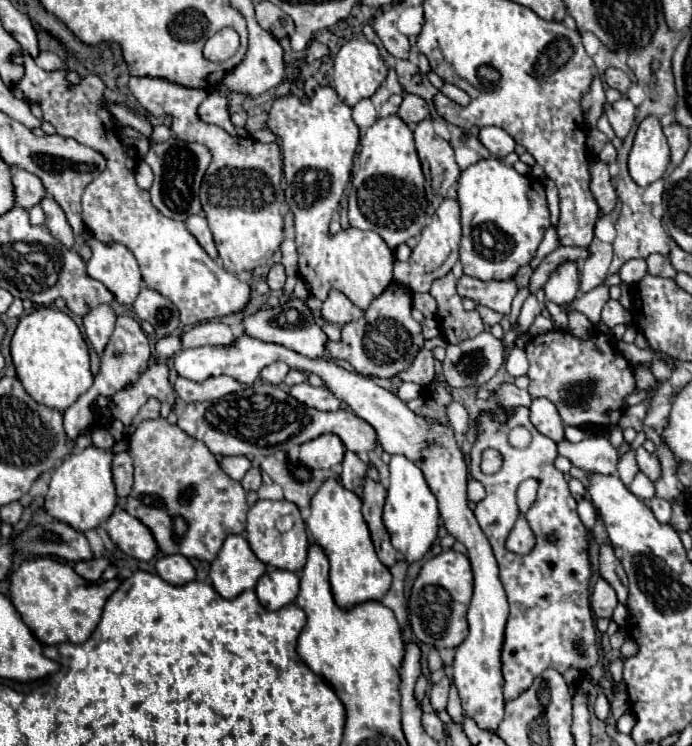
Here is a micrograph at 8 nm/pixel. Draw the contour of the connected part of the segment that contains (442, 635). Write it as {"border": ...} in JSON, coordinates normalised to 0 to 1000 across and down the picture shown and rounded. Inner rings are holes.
{"border":[[[639,739],[616,752],[598,779],[592,798],[592,838],[604,859],[630,870],[659,870],[676,851],[673,819],[682,803],[682,763],[673,744]]]}

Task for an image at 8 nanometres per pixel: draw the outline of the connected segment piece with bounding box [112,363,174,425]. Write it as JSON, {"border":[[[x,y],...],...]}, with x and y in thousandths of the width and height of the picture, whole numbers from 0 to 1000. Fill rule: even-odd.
{"border":[[[225,487],[225,489],[214,492],[214,497],[208,497],[194,516],[173,521],[162,532],[162,540],[171,540],[171,548],[162,543],[162,559],[171,559],[179,570],[188,570],[191,559],[199,554],[199,548],[217,532],[225,532],[234,540],[243,538],[246,543],[251,543],[251,527],[243,513],[243,492],[240,489]]]}

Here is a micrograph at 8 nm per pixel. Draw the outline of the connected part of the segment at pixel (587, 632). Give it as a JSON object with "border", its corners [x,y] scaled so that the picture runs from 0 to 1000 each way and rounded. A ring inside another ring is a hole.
{"border":[[[749,546],[746,554],[737,562],[731,562],[728,567],[717,567],[705,554],[697,554],[691,564],[694,564],[694,580],[691,580],[691,588],[682,602],[679,631],[682,631],[682,642],[688,642],[699,650],[702,669],[688,677],[685,690],[711,731],[711,739],[714,739],[720,760],[723,760],[723,779],[731,790],[734,808],[737,808],[737,827],[734,827],[731,857],[728,857],[728,870],[725,870],[725,902],[728,902],[728,913],[731,913],[728,934],[731,934],[731,940],[737,940],[737,937],[746,937],[751,929],[757,929],[769,918],[769,913],[792,894],[806,897],[809,902],[815,902],[821,894],[832,894],[832,897],[844,899],[844,897],[855,897],[858,889],[864,886],[861,840],[858,840],[858,830],[855,830],[855,819],[853,819],[853,790],[850,790],[853,776],[855,776],[855,763],[853,763],[853,749],[850,749],[850,714],[832,688],[832,672],[821,658],[821,647],[818,647],[815,637],[801,626],[801,615],[806,613],[803,594],[775,578],[775,572],[763,562],[763,548]],[[743,572],[760,572],[769,580],[769,594],[760,602],[746,602],[734,594],[734,580]],[[702,602],[717,602],[728,618],[725,626],[714,637],[702,637],[694,629],[697,607]],[[766,639],[772,639],[777,645],[777,664],[775,664],[772,677],[760,688],[760,698],[775,720],[775,731],[763,744],[749,744],[749,741],[740,741],[731,736],[731,723],[734,723],[746,696],[751,693],[751,682],[746,677],[746,655],[757,642],[766,642]],[[792,717],[801,717],[803,728],[798,728],[792,723]],[[832,857],[838,857],[847,870],[844,881],[835,878],[835,873],[832,873],[832,865],[829,865]]]}

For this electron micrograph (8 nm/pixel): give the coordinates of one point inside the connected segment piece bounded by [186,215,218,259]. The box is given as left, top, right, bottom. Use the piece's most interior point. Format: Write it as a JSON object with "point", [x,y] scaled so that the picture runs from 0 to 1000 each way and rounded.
{"point":[285,302]}

